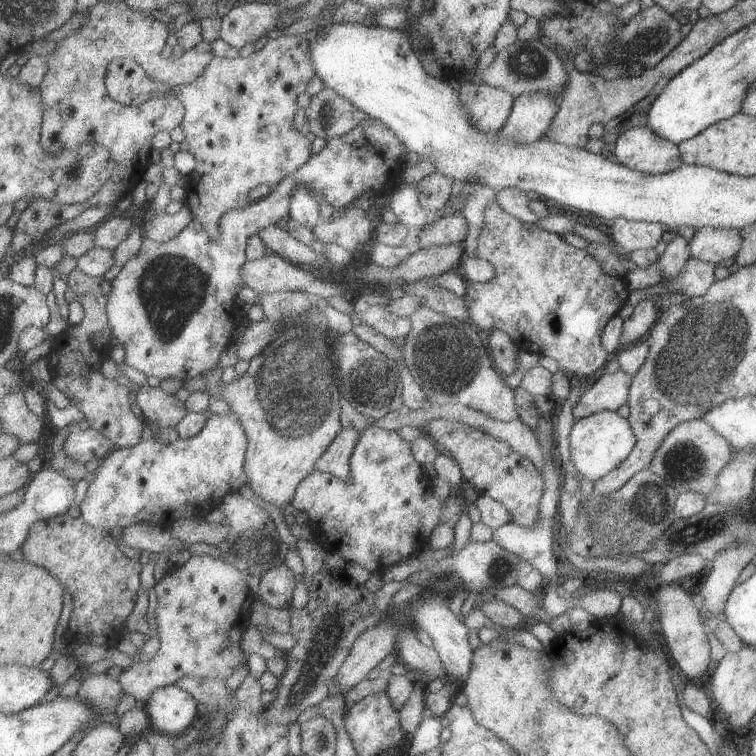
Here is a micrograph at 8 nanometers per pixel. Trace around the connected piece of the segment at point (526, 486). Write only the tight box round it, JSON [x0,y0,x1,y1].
[425,418,544,529]

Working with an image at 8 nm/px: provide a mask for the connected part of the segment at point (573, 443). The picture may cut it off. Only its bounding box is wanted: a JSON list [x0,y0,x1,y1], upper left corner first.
[568,411,635,482]

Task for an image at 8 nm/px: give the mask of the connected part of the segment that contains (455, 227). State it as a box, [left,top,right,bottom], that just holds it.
[417,213,469,249]

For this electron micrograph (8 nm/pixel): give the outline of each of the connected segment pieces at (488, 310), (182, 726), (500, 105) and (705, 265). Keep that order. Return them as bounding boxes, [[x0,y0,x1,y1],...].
[[464,203,630,379],[146,683,199,735],[457,83,514,133],[653,257,714,297]]

